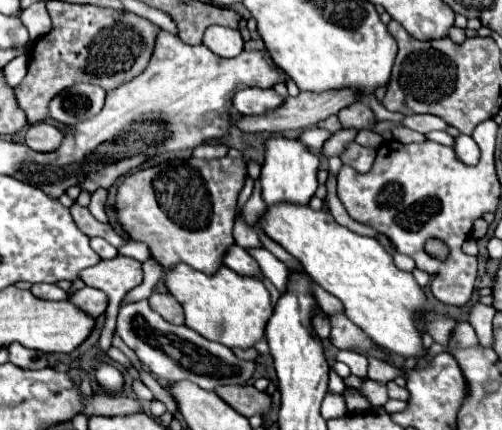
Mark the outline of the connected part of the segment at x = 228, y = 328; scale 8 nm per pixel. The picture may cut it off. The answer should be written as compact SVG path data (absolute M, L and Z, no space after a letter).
M179 263L165 275L169 293L185 309L185 325L201 333L209 341L217 341L229 349L255 347L265 337L265 325L273 315L271 295L255 277L241 277L229 267L221 267L213 277Z

